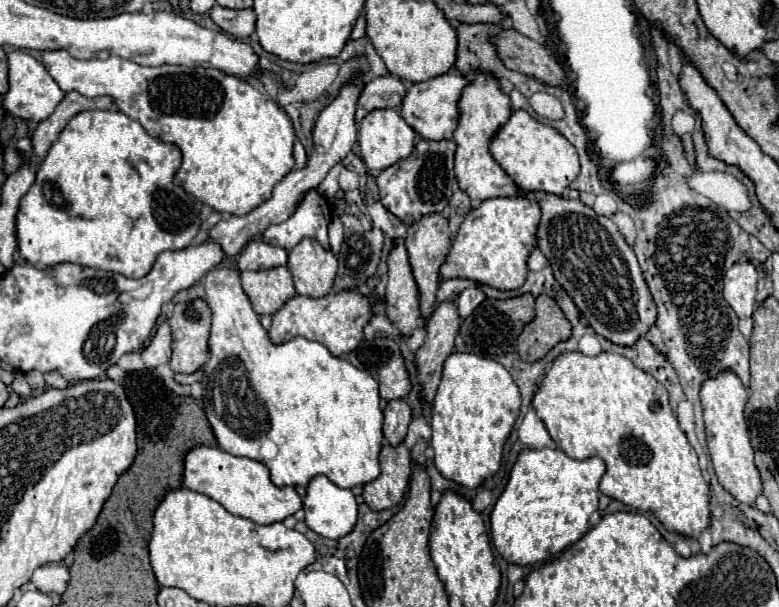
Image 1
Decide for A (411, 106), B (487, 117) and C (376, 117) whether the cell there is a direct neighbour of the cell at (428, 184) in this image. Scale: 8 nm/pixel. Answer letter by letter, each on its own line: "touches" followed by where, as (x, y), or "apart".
A: touches (433, 140)
B: touches (453, 159)
C: touches (402, 157)

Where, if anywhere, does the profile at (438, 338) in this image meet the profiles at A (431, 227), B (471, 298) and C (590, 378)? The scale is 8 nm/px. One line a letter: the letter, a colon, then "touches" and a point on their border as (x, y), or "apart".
A: touches (432, 313)
B: touches (458, 310)
C: apart

